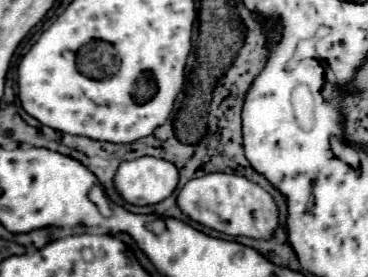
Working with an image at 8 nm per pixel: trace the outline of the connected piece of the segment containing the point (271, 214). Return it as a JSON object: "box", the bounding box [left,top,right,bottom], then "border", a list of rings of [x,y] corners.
{"box":[177,173,279,239],"border":[[[209,173],[199,179],[193,179],[181,189],[177,205],[193,221],[233,237],[241,235],[253,239],[269,239],[279,227],[279,207],[273,201],[273,197],[257,183],[237,175]]]}

